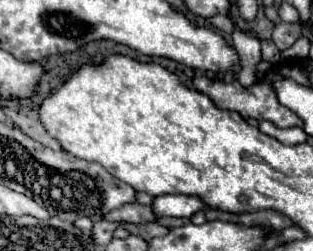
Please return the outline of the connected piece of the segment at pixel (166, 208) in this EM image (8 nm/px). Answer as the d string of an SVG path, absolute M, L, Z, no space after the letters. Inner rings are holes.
M160 195L152 203L158 217L192 217L196 211L204 209L200 197L192 195Z

